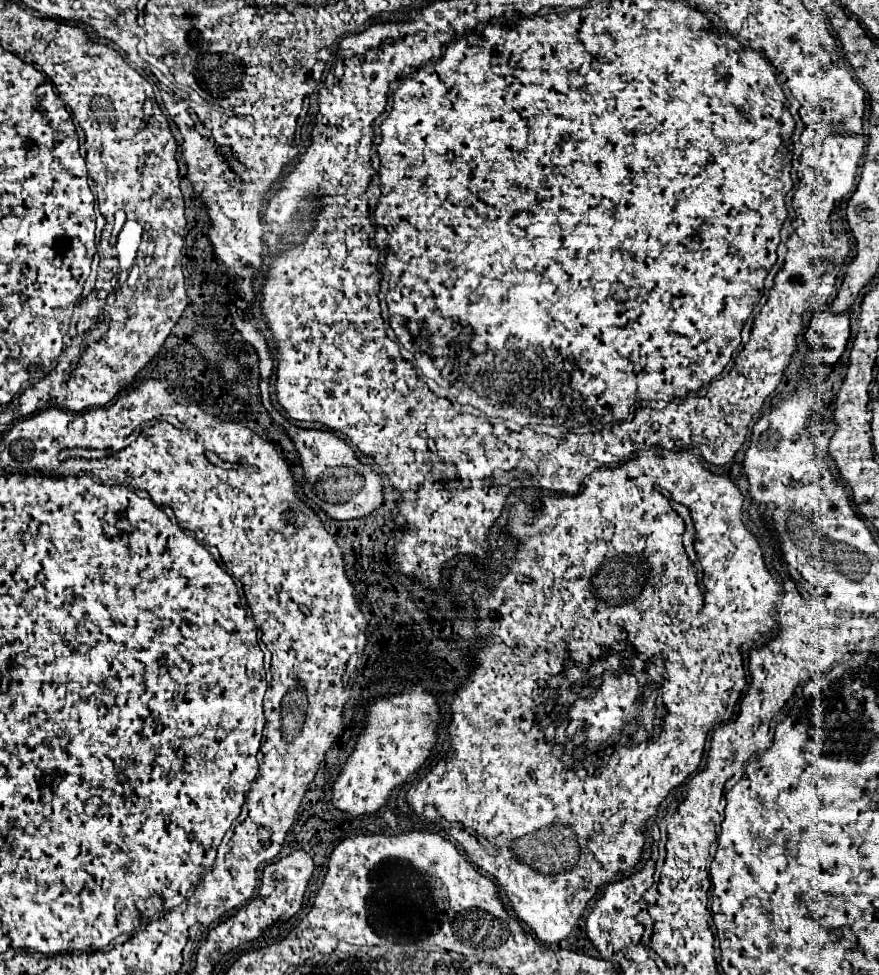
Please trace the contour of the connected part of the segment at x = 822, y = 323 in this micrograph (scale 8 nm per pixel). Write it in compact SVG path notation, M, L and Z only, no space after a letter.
M830 311L818 313L806 333L808 347L812 351L824 349L824 367L836 365L840 355L846 349L846 341L850 337L850 315L832 315Z

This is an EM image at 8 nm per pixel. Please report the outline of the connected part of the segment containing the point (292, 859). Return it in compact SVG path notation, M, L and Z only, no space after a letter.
M294 851L282 857L278 863L270 863L262 875L262 887L258 899L262 901L264 907L260 907L260 915L270 919L270 923L290 921L296 915L296 911L302 907L304 891L310 883L312 873L314 873L314 861L306 851Z

